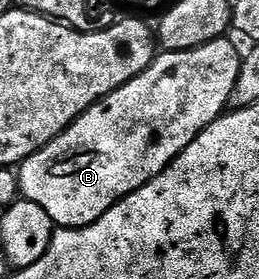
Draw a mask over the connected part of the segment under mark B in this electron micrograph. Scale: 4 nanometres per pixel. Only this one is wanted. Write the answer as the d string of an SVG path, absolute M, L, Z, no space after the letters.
M213 39L194 50L162 51L144 73L92 105L67 131L23 161L16 171L21 198L40 205L52 217L55 228L91 227L121 199L164 173L166 166L229 106L243 60L241 50L229 39Z

